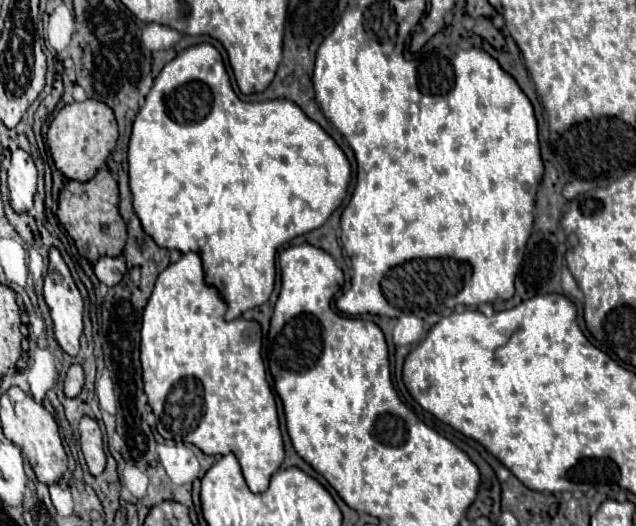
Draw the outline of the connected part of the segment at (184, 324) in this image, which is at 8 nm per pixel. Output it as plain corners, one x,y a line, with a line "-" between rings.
195,252
169,264
157,278
153,294
143,312
141,326
141,368
145,394
157,418
157,432
165,440
195,444
203,454
235,454
243,478
253,494
267,490
269,478
283,462
283,438
277,420
273,392
265,378
261,360
261,328
257,322
225,322
225,302
215,288
205,286
201,258

